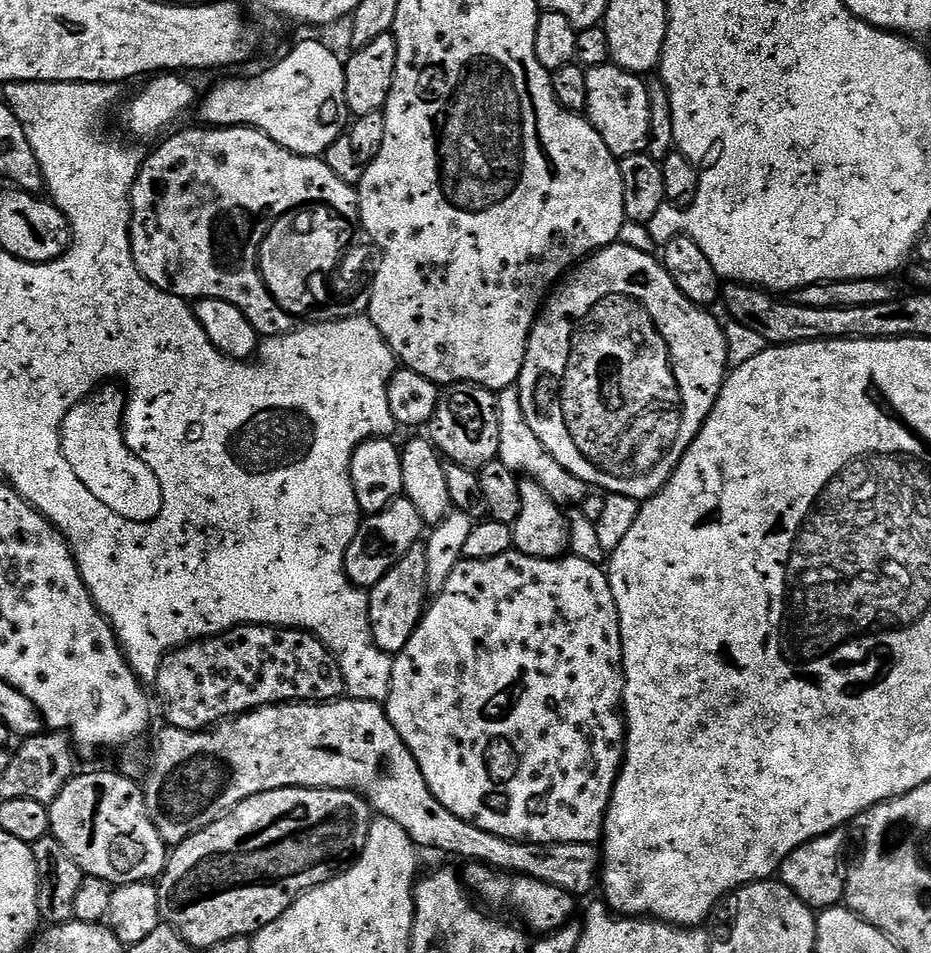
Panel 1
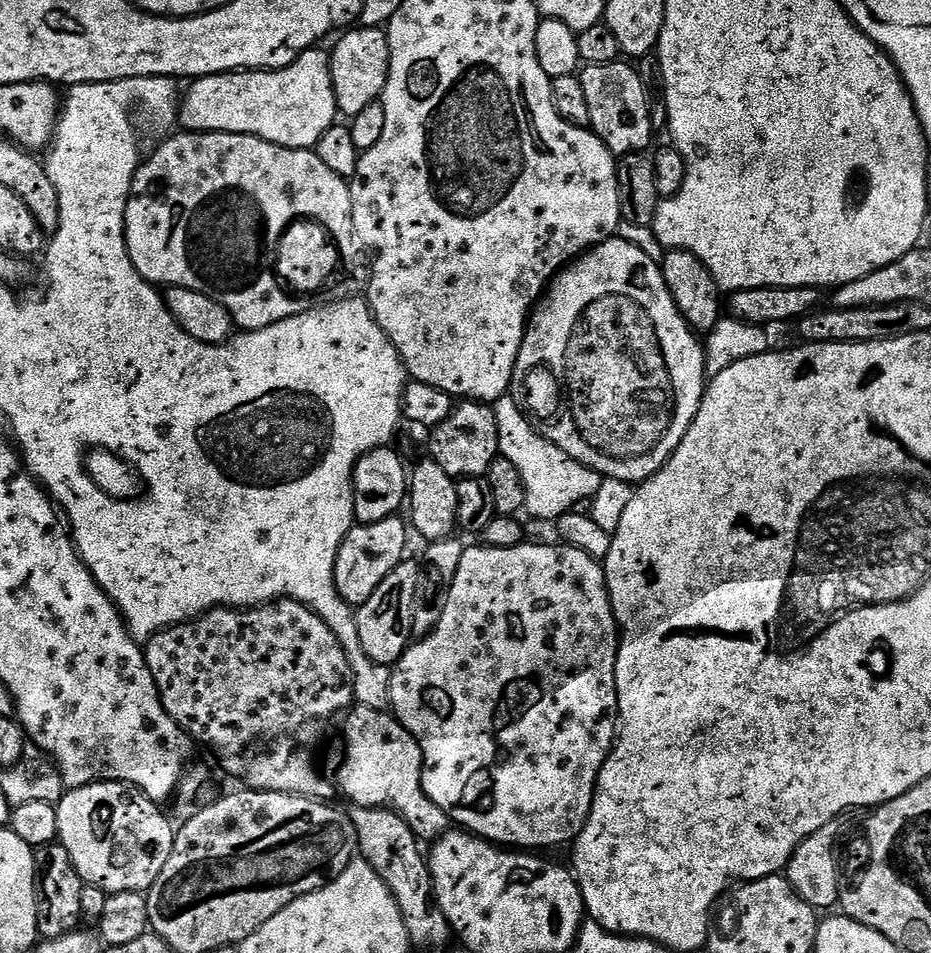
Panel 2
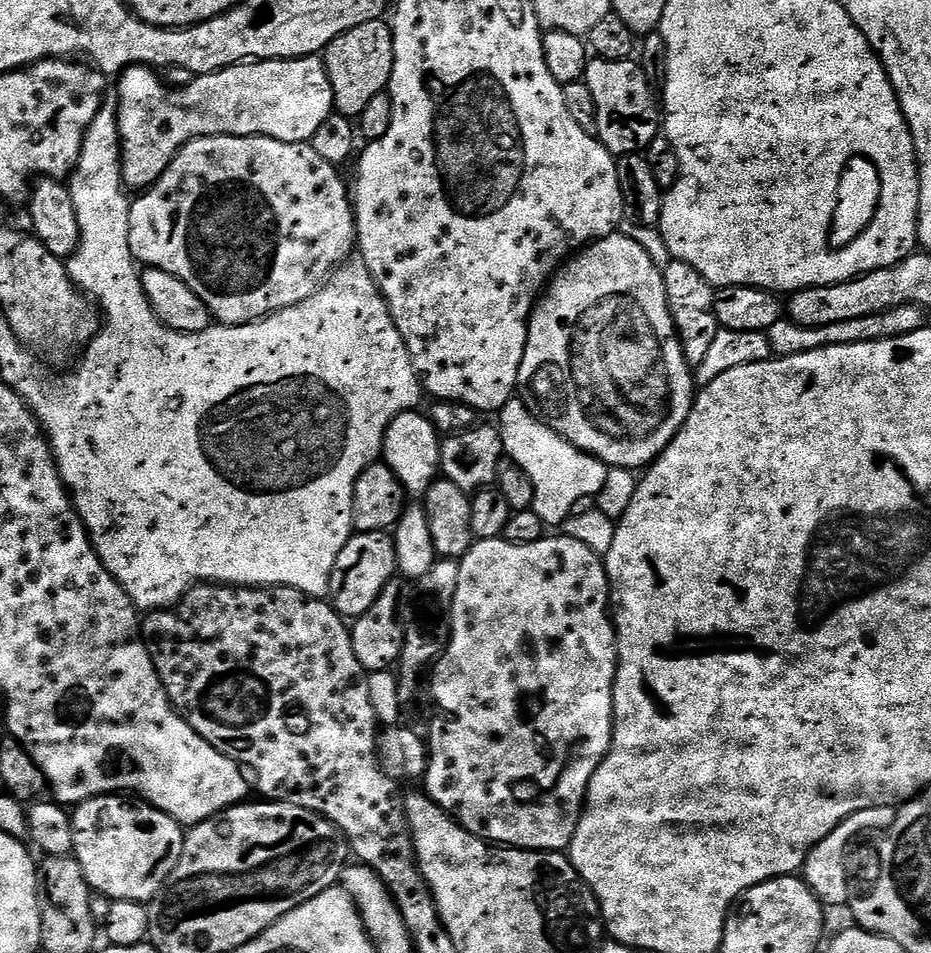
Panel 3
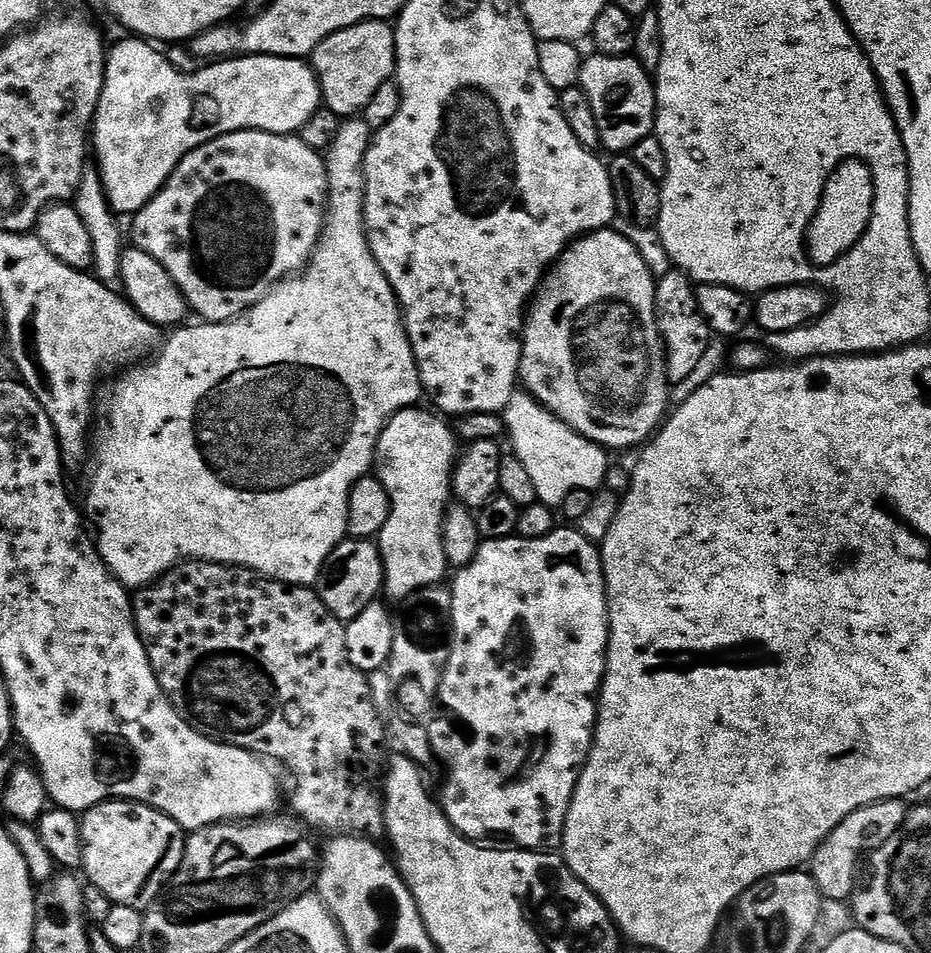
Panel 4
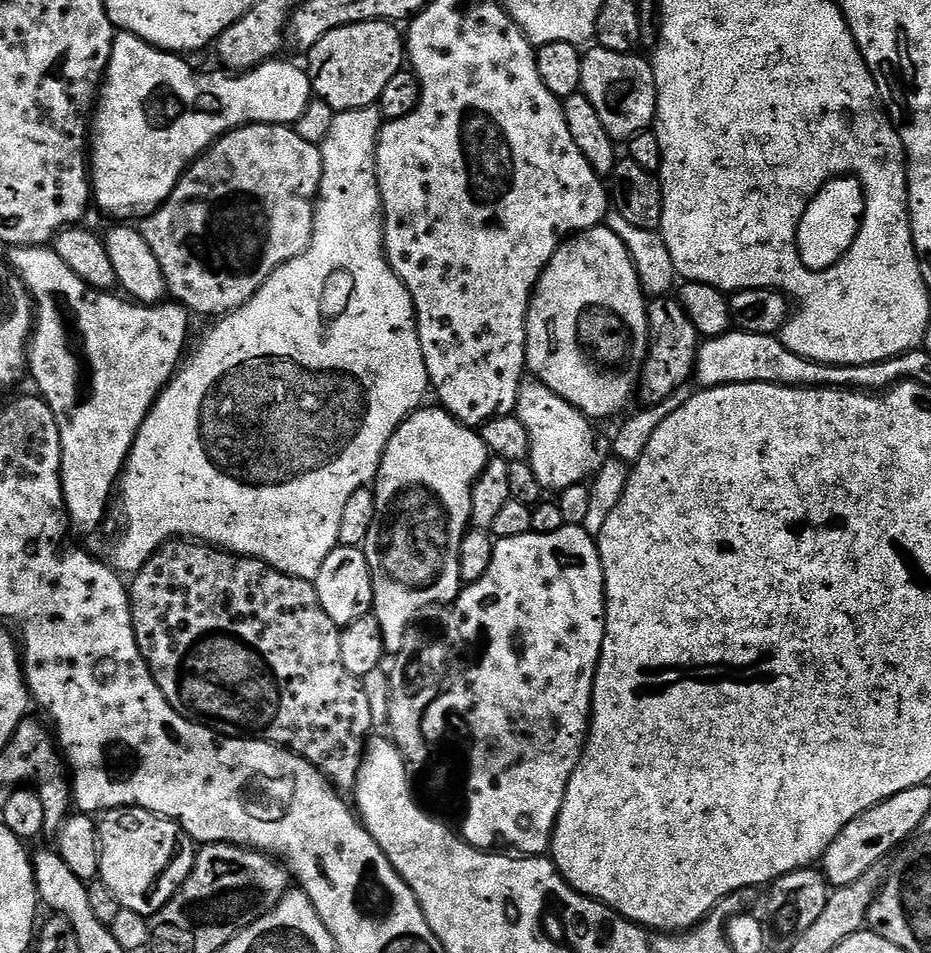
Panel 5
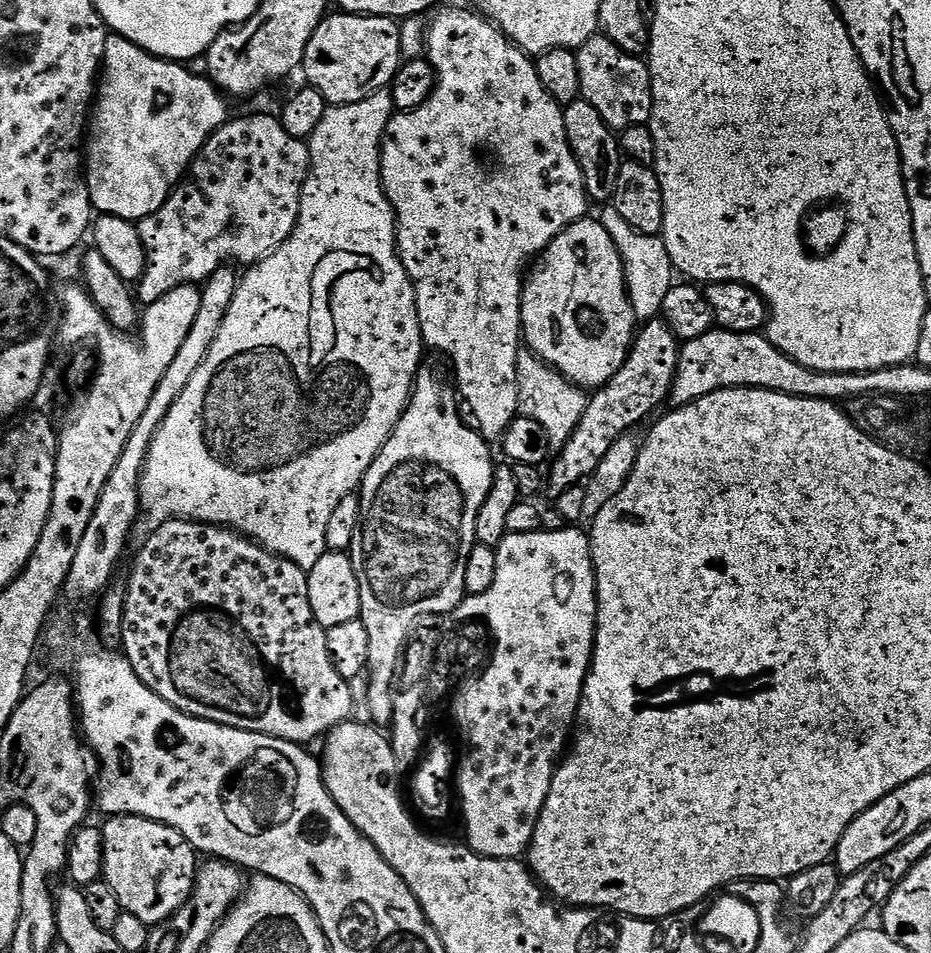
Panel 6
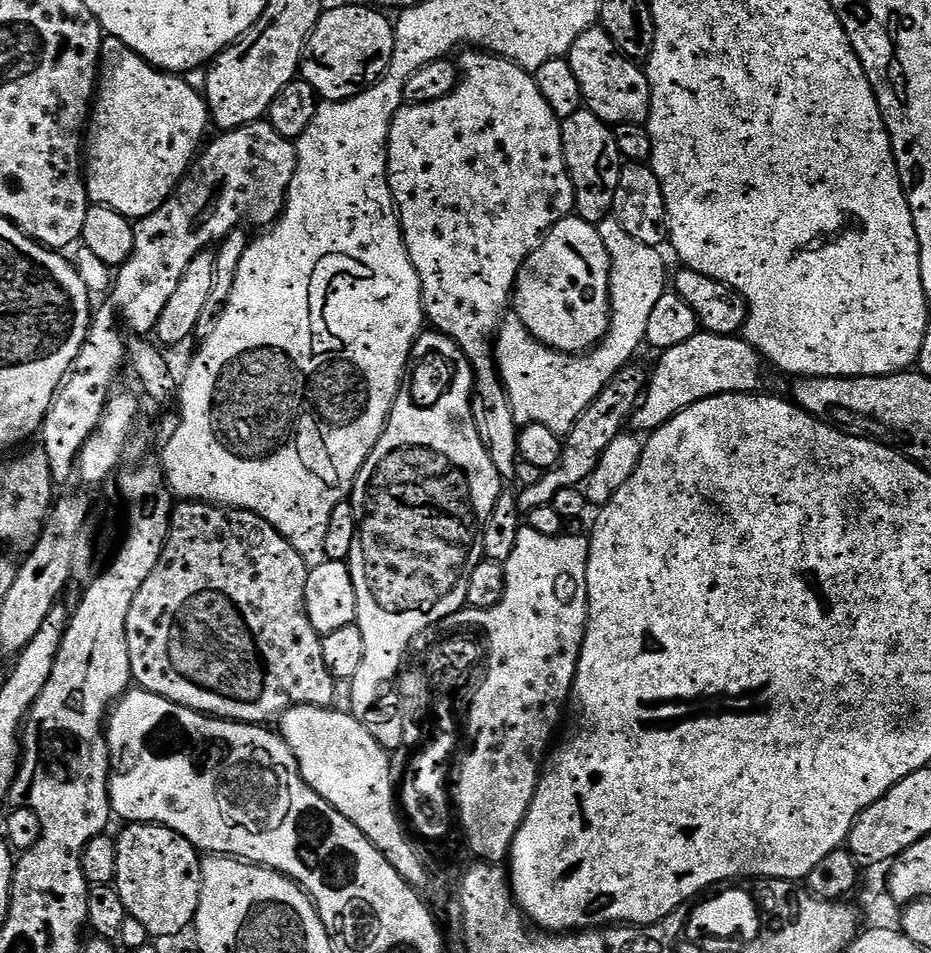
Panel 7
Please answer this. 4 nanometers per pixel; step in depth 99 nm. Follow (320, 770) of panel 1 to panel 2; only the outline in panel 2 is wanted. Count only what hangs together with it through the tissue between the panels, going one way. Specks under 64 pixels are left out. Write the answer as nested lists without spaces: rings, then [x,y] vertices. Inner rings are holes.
[[[353,707],[343,717],[344,757],[334,784],[361,808],[386,808],[398,813],[421,841],[432,842],[449,831],[450,821],[422,786],[424,759],[418,742],[387,711]]]

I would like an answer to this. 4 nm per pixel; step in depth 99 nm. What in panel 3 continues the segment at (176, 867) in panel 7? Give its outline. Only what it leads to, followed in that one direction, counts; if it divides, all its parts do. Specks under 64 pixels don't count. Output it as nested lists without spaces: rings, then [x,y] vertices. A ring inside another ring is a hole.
[[[124,794],[95,796],[75,805],[71,813],[74,842],[72,852],[82,866],[82,874],[93,893],[106,896],[109,900],[133,900],[139,904],[151,902],[160,895],[166,878],[174,870],[182,854],[185,829],[165,812],[139,798],[129,798]]]

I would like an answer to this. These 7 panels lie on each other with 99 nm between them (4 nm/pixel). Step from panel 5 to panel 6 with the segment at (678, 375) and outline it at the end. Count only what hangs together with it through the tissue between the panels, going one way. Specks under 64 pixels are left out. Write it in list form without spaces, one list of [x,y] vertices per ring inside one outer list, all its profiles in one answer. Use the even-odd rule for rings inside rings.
[[[662,318],[649,320],[639,325],[636,338],[632,341],[632,348],[628,352],[622,370],[618,370],[618,374],[610,382],[595,389],[588,396],[588,405],[574,430],[574,434],[559,449],[560,457],[556,461],[554,461],[555,459],[551,461],[551,464],[553,463],[552,476],[550,472],[546,480],[546,488],[549,493],[552,491],[553,497],[558,497],[566,490],[587,481],[588,477],[594,474],[594,470],[598,470],[598,465],[602,463],[602,457],[610,450],[610,446],[614,446],[614,442],[618,442],[620,436],[629,435],[633,431],[631,428],[638,427],[655,408],[661,407],[660,409],[663,409],[665,407],[663,404],[669,403],[680,357],[680,345],[681,341],[677,340],[668,323]]]

